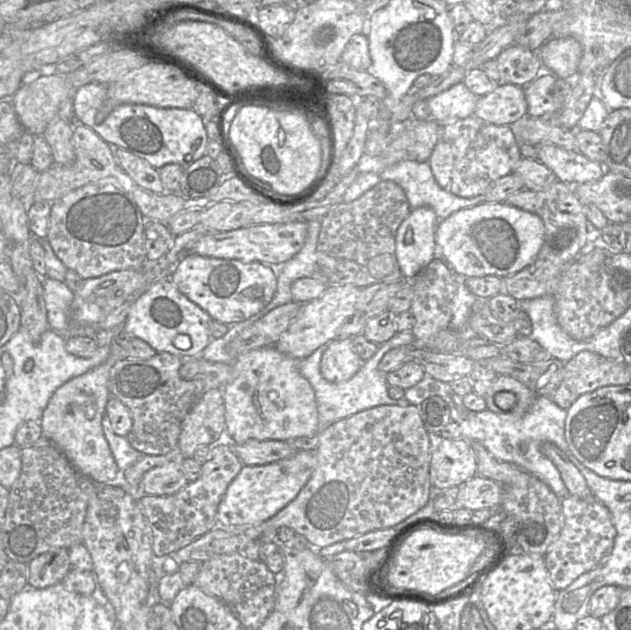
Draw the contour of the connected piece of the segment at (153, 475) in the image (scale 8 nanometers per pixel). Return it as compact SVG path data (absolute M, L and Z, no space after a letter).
M172 460L148 470L139 484L142 494L166 496L177 493L188 484L180 460Z

